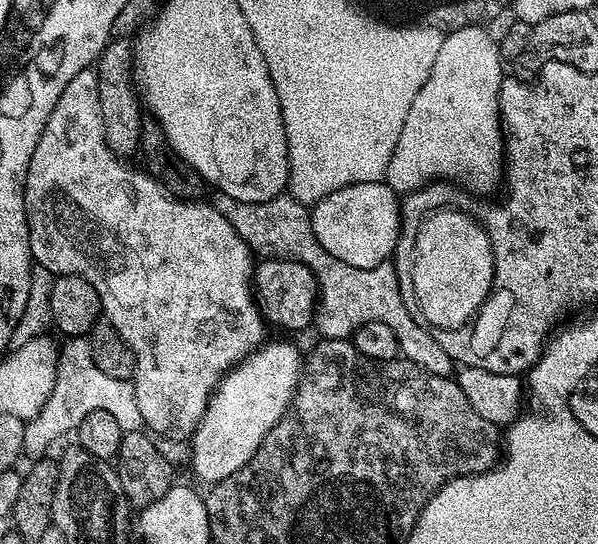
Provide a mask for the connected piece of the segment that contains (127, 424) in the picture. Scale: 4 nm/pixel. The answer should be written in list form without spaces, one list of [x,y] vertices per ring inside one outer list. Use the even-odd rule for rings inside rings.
[[[90,337],[67,338],[62,343],[57,366],[57,380],[45,408],[37,412],[25,425],[23,454],[28,459],[42,458],[47,450],[62,434],[78,431],[80,422],[89,412],[100,410],[109,412],[109,416],[117,419],[124,432],[137,430],[143,426],[141,408],[137,408],[135,387],[128,380],[113,380],[113,376],[105,376],[101,368],[93,360],[93,348]]]

